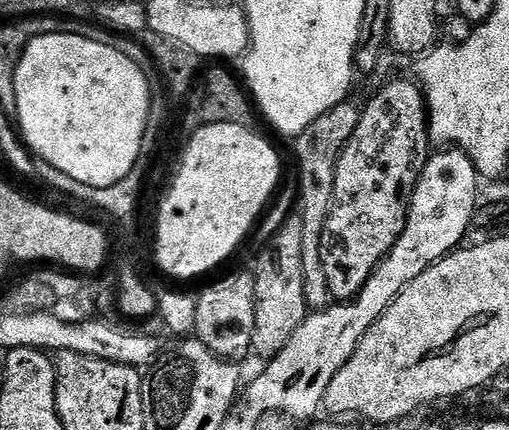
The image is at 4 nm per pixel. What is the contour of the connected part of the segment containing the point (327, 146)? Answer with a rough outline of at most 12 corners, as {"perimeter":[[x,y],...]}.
{"perimeter":[[360,105],[333,106],[294,137],[308,309],[331,307],[321,234]]}

